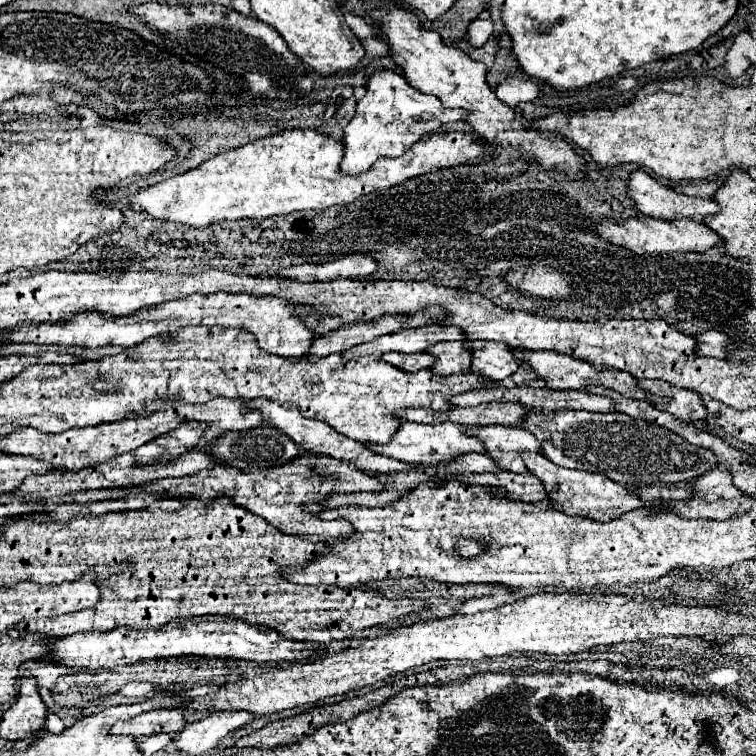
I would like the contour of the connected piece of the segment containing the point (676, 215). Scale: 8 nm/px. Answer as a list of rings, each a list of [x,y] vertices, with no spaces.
[[[638,169],[630,175],[628,193],[636,201],[640,213],[656,219],[694,219],[704,221],[720,211],[714,199],[700,199],[674,193],[670,187],[654,181],[646,171]]]

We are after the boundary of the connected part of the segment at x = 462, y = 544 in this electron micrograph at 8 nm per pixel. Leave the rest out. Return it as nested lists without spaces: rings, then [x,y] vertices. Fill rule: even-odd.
[[[460,539],[458,541],[458,551],[460,551],[460,555],[464,555],[464,557],[474,557],[474,555],[478,555],[480,551],[482,551],[482,543],[478,543],[478,541],[468,541],[468,539]]]

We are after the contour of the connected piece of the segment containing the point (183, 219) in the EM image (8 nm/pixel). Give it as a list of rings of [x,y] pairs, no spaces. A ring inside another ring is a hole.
[[[286,129],[276,135],[256,139],[254,143],[220,151],[196,169],[188,169],[150,187],[142,187],[138,193],[128,197],[128,205],[146,211],[154,219],[174,221],[188,227],[208,227],[226,219],[264,219],[302,209],[346,205],[360,195],[394,187],[410,177],[442,167],[478,163],[484,155],[480,141],[474,141],[466,133],[452,131],[420,139],[400,157],[378,159],[360,175],[344,175],[338,169],[342,149],[340,141],[334,141],[316,129]]]

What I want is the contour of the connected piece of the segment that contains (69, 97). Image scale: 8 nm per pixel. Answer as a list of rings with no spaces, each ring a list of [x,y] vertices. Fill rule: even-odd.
[[[54,89],[52,97],[54,97],[54,101],[60,103],[62,107],[72,105],[72,103],[74,103],[74,105],[84,105],[84,97],[82,97],[78,91],[72,91],[72,89]]]

